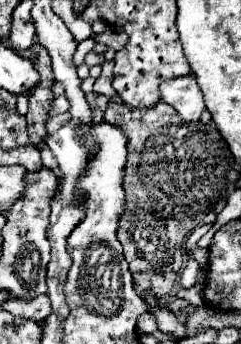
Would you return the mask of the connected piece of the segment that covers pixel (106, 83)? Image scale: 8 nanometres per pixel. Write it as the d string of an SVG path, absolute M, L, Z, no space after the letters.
M104 62L102 64L102 74L94 84L94 92L104 94L110 101L118 96L116 91L112 90L112 68L114 68L114 62Z

